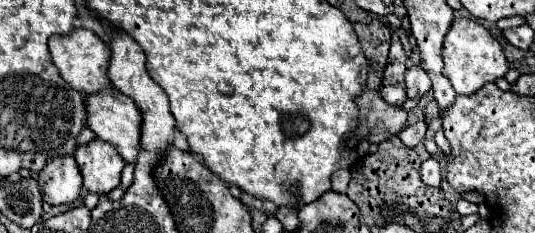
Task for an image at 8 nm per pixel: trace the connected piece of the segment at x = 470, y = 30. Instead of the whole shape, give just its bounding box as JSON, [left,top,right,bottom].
[441,18,509,94]

